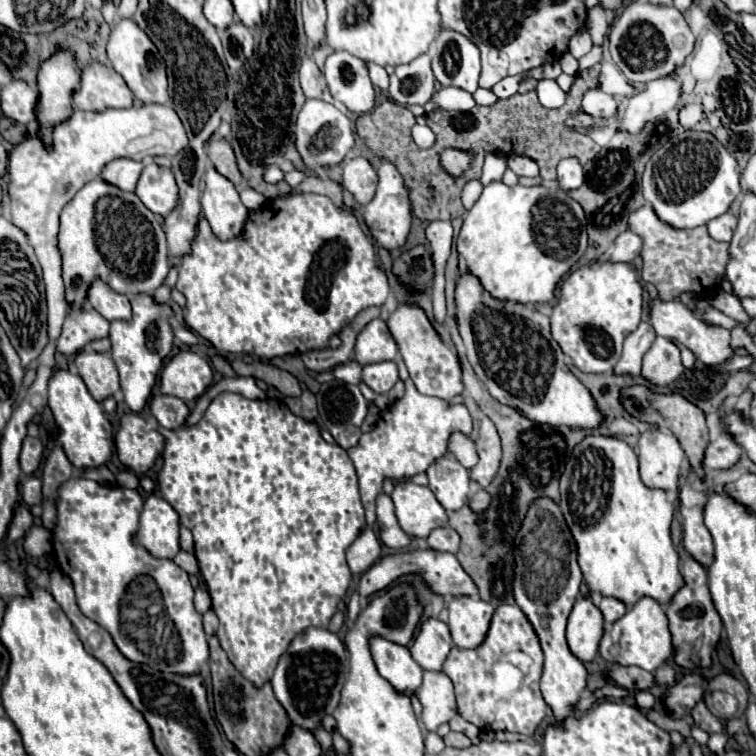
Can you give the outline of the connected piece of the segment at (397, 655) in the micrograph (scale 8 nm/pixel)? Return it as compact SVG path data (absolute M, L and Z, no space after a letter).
M379 635L369 639L369 647L379 675L393 683L397 691L411 695L419 689L423 669L415 663L407 647Z

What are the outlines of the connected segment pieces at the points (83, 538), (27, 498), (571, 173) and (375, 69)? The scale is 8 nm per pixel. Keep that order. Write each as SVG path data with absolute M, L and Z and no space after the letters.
M71 477L57 489L57 527L53 547L61 571L73 581L77 605L95 623L105 627L119 651L135 663L145 663L155 671L197 675L209 661L209 645L203 633L201 615L193 607L193 587L189 575L171 559L155 559L137 541L143 499L135 489L107 487L85 477Z
M27 477L21 485L21 497L27 505L41 503L41 479L39 477Z
M569 157L557 165L557 183L565 191L579 189L583 185L583 167L577 159Z
M367 63L367 67L369 67L371 83L373 83L375 87L379 87L379 89L387 89L387 83L389 83L387 71L385 71L381 65L377 65L377 63Z

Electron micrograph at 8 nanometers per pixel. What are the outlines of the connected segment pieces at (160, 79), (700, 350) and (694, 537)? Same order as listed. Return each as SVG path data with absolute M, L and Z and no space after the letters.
M121 19L113 29L107 43L107 57L113 65L113 69L125 79L127 87L133 91L135 99L141 103L167 103L167 75L163 67L163 59L159 59L159 51L155 51L155 45L131 19Z
M657 297L649 307L649 323L651 323L651 327L655 329L657 335L679 339L679 343L689 347L697 355L697 359L703 361L705 365L723 363L723 361L727 361L727 357L733 355L733 349L729 347L729 331L723 329L723 327L717 327L717 325L705 325L679 299L661 301Z
M681 507L683 517L683 547L685 551L701 563L705 569L713 563L713 539L709 529L703 523L703 511L699 507Z

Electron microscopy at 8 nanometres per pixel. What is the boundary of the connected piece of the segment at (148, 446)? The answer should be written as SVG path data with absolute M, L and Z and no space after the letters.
M137 413L121 417L121 427L115 435L115 449L119 461L133 473L147 473L163 451L163 443L165 439L155 429L149 429L145 419Z

